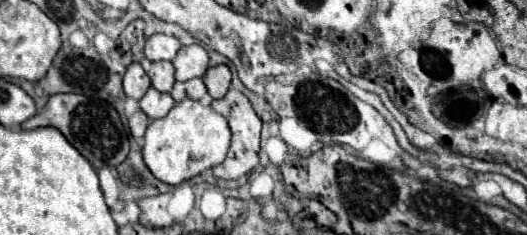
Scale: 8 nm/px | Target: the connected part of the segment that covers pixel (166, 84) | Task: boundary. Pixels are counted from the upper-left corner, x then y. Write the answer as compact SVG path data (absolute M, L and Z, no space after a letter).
M152 62L148 76L152 80L152 86L158 92L172 92L174 86L174 66L172 62Z

